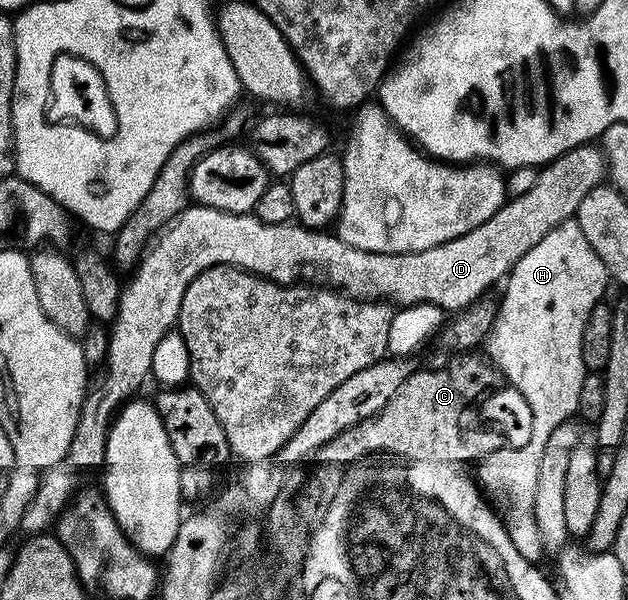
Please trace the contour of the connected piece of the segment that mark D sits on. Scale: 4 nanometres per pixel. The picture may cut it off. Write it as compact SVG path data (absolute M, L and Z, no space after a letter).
M586 144L584 146L577 146L573 150L569 150L563 156L559 156L555 161L549 162L547 165L540 167L535 184L532 184L531 188L527 192L523 192L522 195L517 197L510 197L506 201L505 205L499 208L499 212L495 212L495 216L491 216L491 220L487 220L483 224L479 224L479 228L475 228L471 232L467 232L463 236L459 236L455 240L450 242L444 242L439 244L435 248L427 248L423 252L407 252L406 254L380 254L379 252L363 252L359 248L351 248L347 244L343 244L337 239L332 233L322 232L317 228L310 228L300 224L282 224L279 222L264 223L258 220L252 213L247 214L232 214L231 212L217 211L213 207L200 206L198 204L189 204L184 210L178 212L176 216L170 222L166 223L159 233L149 242L147 249L140 257L140 261L137 262L135 269L132 271L133 279L128 283L124 283L121 299L117 305L117 317L112 323L111 329L108 331L109 335L109 350L105 354L105 361L103 363L103 369L100 371L101 377L96 377L96 380L86 389L85 399L81 405L81 415L79 416L79 424L75 426L75 436L71 440L71 448L67 452L67 456L58 464L53 466L52 469L45 472L44 476L39 485L37 485L37 491L33 493L33 499L25 506L25 511L21 517L19 526L26 531L26 535L32 536L48 531L50 527L54 525L55 520L59 517L62 510L69 505L70 498L73 497L75 491L78 489L77 481L81 478L81 473L84 470L93 470L96 468L104 467L105 465L105 441L109 435L109 427L111 425L111 417L114 412L124 403L126 400L134 397L133 390L137 390L145 381L150 381L153 373L153 357L155 356L155 348L159 346L159 340L163 338L165 334L170 333L177 325L177 317L179 316L179 304L183 304L183 292L187 292L187 288L191 284L191 280L195 280L195 276L199 276L207 268L212 266L239 266L242 270L249 271L250 274L259 274L263 278L269 279L270 282L280 282L282 284L293 284L298 281L297 278L301 273L305 273L306 279L316 279L318 283L324 284L326 287L332 288L350 298L356 298L358 300L388 300L390 303L396 304L398 307L403 306L418 306L426 302L432 306L438 306L443 312L460 312L470 307L471 304L478 301L486 293L485 290L492 282L500 283L502 279L508 275L509 271L513 269L513 265L524 256L527 252L531 252L531 248L535 248L535 244L539 244L539 240L543 240L543 236L547 236L547 232L554 230L559 224L570 221L576 215L577 209L583 203L583 198L587 196L592 189L596 186L602 185L606 181L607 159L605 152L602 147L597 144Z

